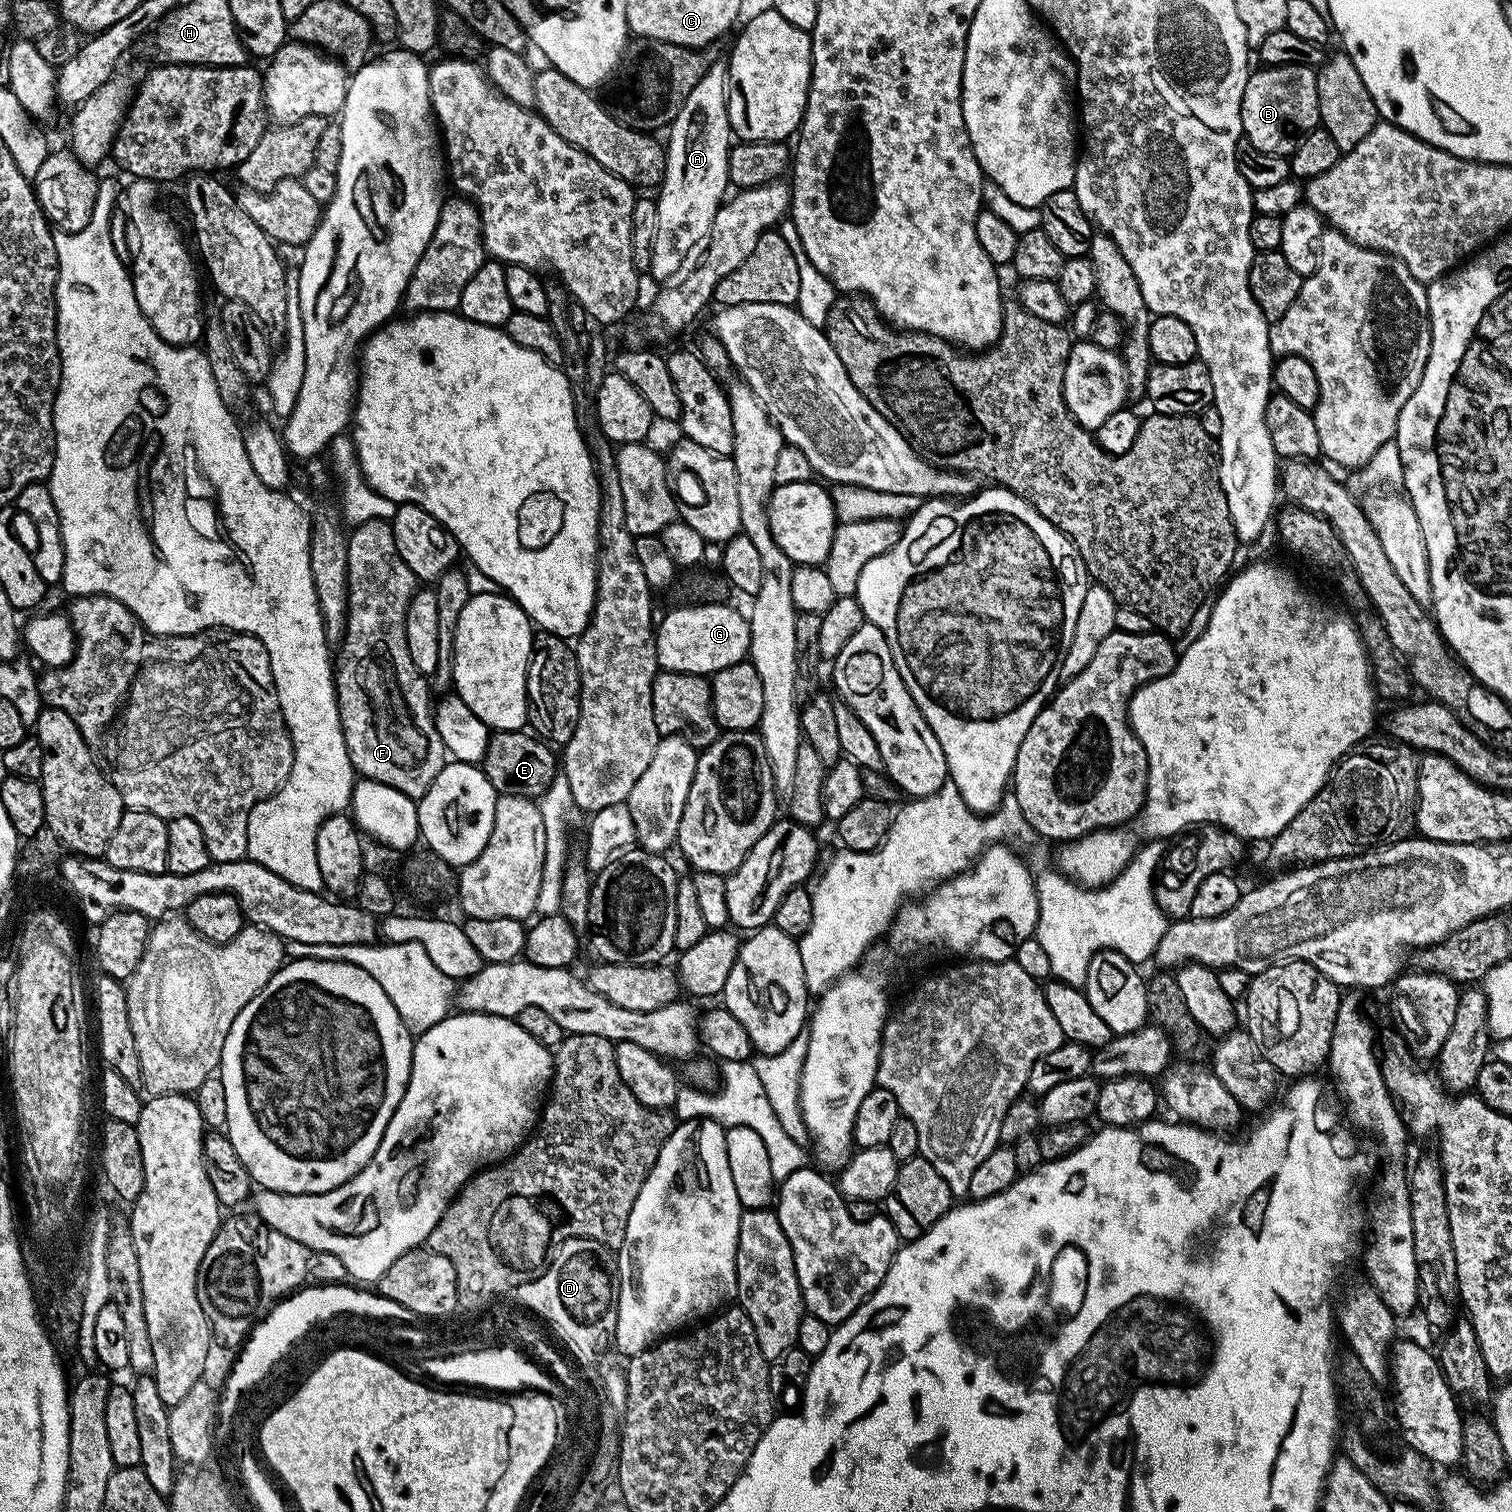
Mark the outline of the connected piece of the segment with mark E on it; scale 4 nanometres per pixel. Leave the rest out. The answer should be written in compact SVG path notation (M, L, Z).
M493 731L488 737L486 754L482 761L482 771L501 796L525 796L531 800L544 795L558 773L558 756L539 735L531 731Z

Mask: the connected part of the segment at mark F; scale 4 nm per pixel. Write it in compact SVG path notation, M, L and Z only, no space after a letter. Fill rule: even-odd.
M387 519L385 520L374 520L368 522L362 522L361 525L353 527L350 535L348 536L348 613L346 614L346 630L344 631L344 639L340 641L338 645L338 651L340 651L340 657L337 655L334 660L334 675L336 677L336 701L338 702L338 710L340 711L340 721L342 722L342 730L344 731L344 737L346 738L346 750L350 754L350 762L352 763L353 773L357 777L365 780L373 780L374 782L382 782L386 786L390 786L394 790L398 790L402 794L406 794L411 800L420 801L421 798L426 794L426 790L430 790L432 780L438 773L440 773L442 765L446 760L446 753L444 751L444 743L442 738L438 734L436 729L436 722L434 719L433 709L430 707L430 700L428 704L428 688L430 692L430 684L426 681L425 673L418 670L418 666L414 666L414 658L410 658L410 646L406 646L406 610L410 606L412 601L412 595L418 590L418 581L416 575L410 570L410 566L406 566L406 562L402 562L402 554L398 554L398 546L394 542L394 530L392 529L391 523Z

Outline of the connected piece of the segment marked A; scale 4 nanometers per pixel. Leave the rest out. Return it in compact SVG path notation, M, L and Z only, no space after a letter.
M723 59L715 60L710 70L702 74L698 86L694 86L686 102L682 102L682 110L678 110L678 118L672 120L666 135L668 140L666 139L664 178L658 188L660 196L655 197L658 210L658 234L654 234L654 246L650 258L651 275L654 274L658 279L664 280L660 282L671 281L683 269L688 255L704 243L714 222L714 214L718 214L722 201L730 192L728 152L734 143L734 133L728 117L728 65Z

